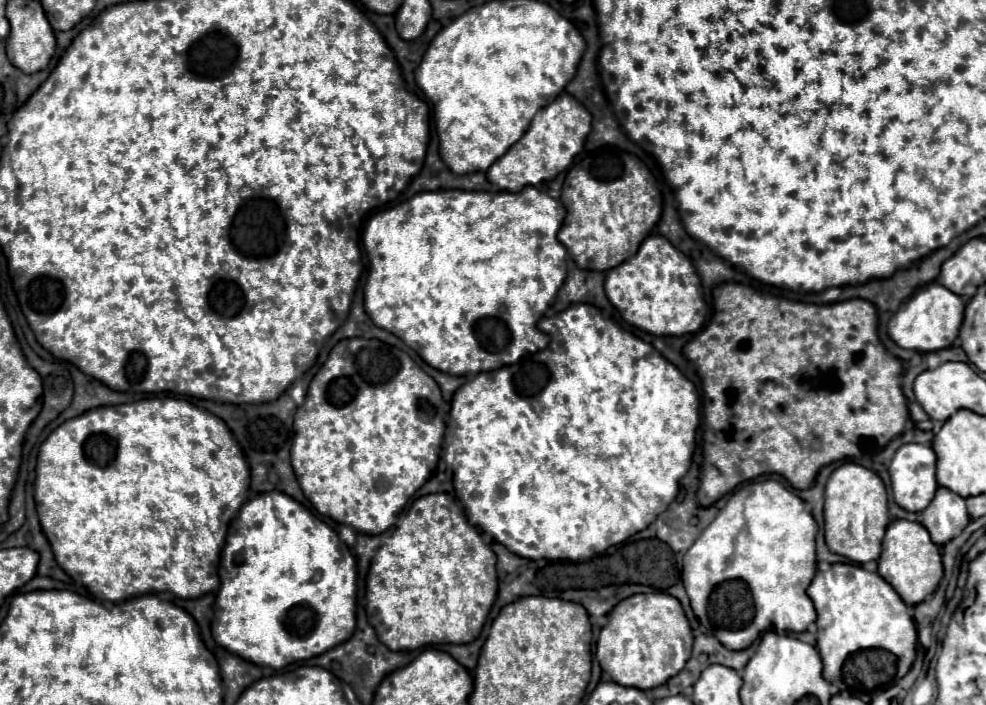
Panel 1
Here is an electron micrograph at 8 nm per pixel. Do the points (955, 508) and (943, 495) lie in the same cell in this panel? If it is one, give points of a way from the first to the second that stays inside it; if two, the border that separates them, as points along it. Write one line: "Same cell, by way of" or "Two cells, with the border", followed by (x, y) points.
Same cell, by way of (949, 508)

